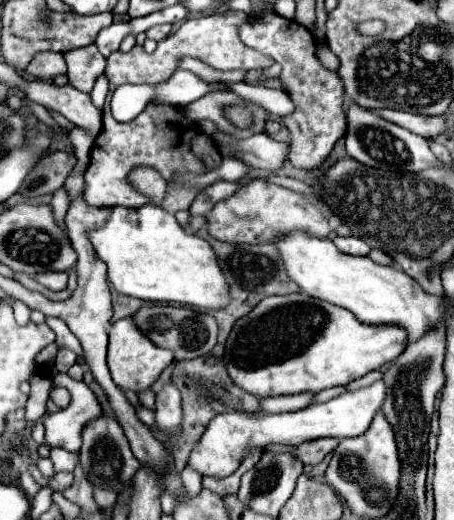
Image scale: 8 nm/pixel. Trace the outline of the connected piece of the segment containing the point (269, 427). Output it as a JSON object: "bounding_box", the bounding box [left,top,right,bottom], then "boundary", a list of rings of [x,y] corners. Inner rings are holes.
{"bounding_box":[188,381,386,477],"boundary":[[[376,381],[370,387],[364,387],[358,391],[348,391],[336,399],[310,405],[308,409],[302,409],[296,413],[278,413],[278,415],[262,413],[262,417],[260,415],[256,417],[252,413],[238,411],[238,413],[216,415],[210,421],[210,425],[206,427],[200,443],[194,447],[188,465],[194,467],[196,471],[200,471],[204,477],[206,475],[226,477],[238,469],[238,465],[244,459],[244,455],[248,453],[248,449],[254,449],[254,447],[264,451],[270,443],[300,445],[304,441],[312,441],[312,439],[320,439],[320,437],[338,437],[338,439],[358,437],[370,427],[376,411],[384,403],[384,397],[386,397],[384,383]]]}

